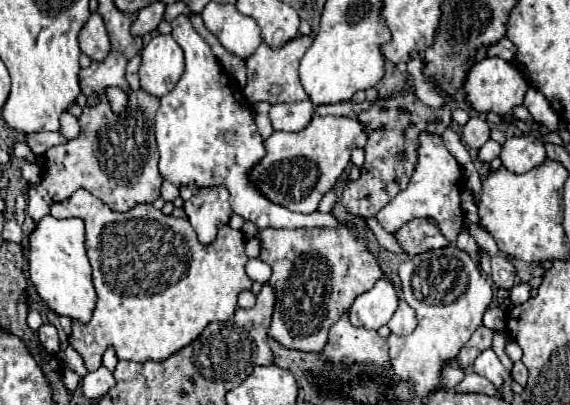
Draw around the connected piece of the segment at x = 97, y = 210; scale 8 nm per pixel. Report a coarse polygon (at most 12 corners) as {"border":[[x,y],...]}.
{"border":[[87,190],[85,222],[99,300],[69,342],[87,372],[167,360],[251,290],[245,236],[195,240],[151,204]]}

